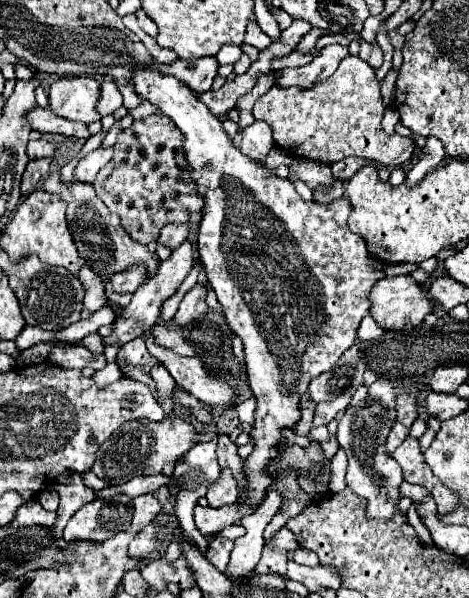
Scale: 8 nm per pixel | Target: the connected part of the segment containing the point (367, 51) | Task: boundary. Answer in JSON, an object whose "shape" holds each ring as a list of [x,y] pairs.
{"shape":[[[357,36],[357,40],[361,42],[361,52],[359,52],[359,56],[361,56],[371,68],[379,68],[379,66],[383,64],[383,52],[381,52],[381,48],[379,48],[377,44],[373,44],[373,42],[365,42],[361,36]]]}

